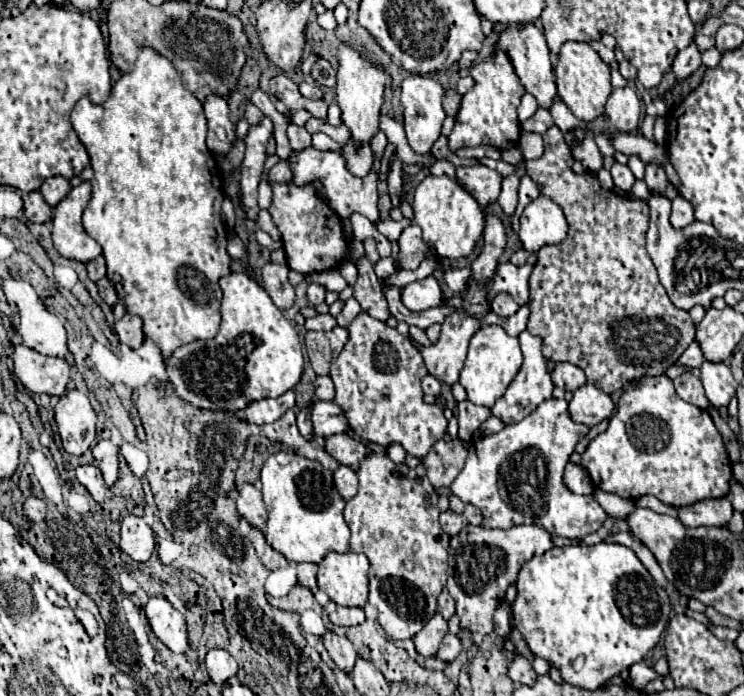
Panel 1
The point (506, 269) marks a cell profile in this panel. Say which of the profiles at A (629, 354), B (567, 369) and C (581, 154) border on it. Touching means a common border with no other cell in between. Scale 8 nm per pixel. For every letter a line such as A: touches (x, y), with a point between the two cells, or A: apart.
A: touches (528, 285)
B: apart
C: apart

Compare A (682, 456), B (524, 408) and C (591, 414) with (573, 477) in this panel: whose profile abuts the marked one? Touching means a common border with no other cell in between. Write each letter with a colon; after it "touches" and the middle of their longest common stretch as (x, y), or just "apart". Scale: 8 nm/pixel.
A: touches (588, 474)
B: apart
C: apart

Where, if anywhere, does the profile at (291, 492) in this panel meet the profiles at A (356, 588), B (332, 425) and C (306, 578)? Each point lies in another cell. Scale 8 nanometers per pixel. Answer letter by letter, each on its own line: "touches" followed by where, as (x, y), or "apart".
A: touches (332, 551)
B: apart
C: touches (308, 561)

